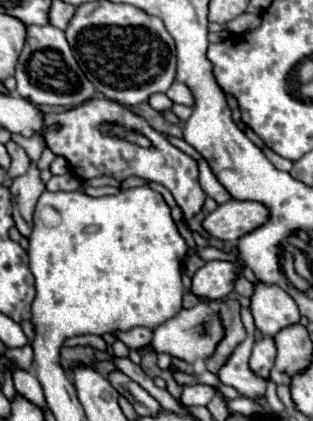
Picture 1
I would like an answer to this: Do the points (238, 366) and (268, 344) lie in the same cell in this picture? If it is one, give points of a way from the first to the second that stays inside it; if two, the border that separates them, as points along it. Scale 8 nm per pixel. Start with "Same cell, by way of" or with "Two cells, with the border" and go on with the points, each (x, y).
Two cells, with the border (258, 337), (254, 348), (252, 348), (249, 365), (258, 376), (263, 376), (267, 379)

